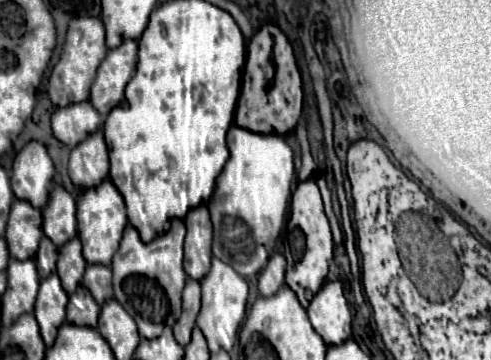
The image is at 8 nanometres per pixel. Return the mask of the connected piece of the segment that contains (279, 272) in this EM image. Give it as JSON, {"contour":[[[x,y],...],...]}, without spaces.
{"contour":[[[281,253],[271,255],[267,267],[259,273],[259,293],[263,297],[271,297],[285,283],[285,259]]]}

